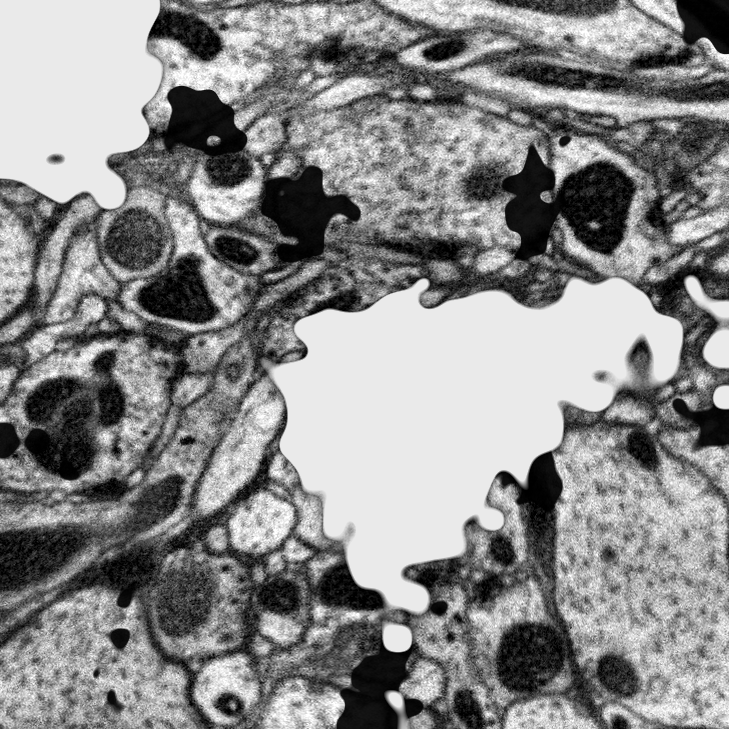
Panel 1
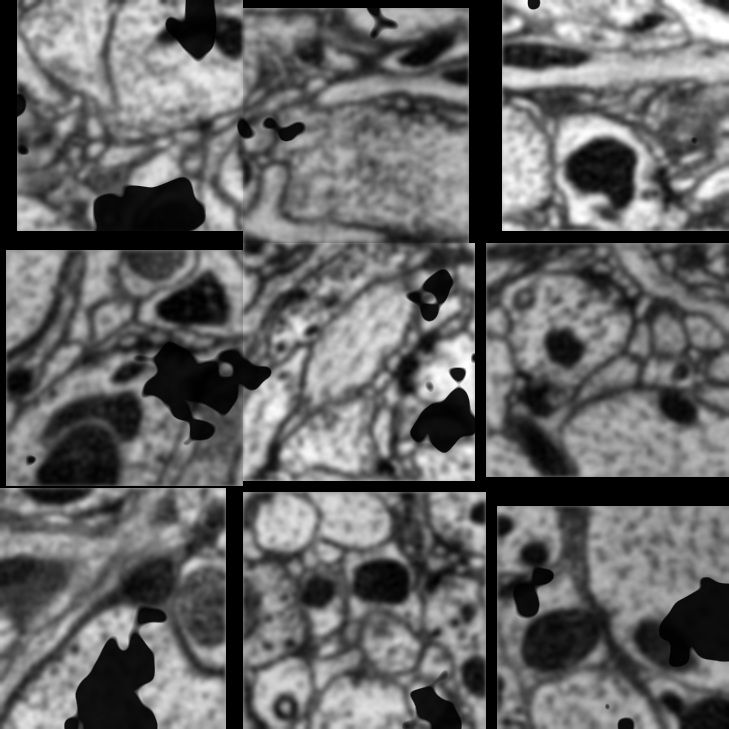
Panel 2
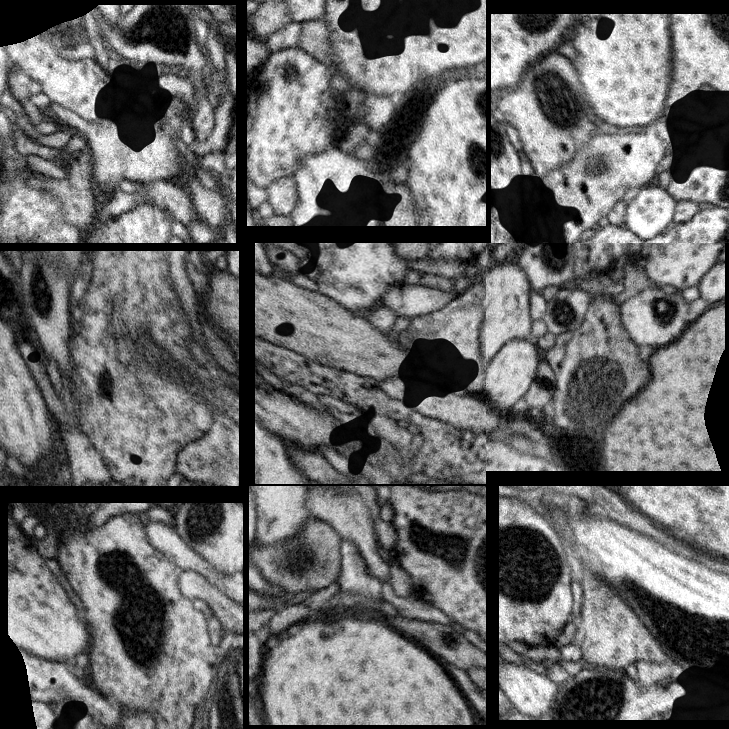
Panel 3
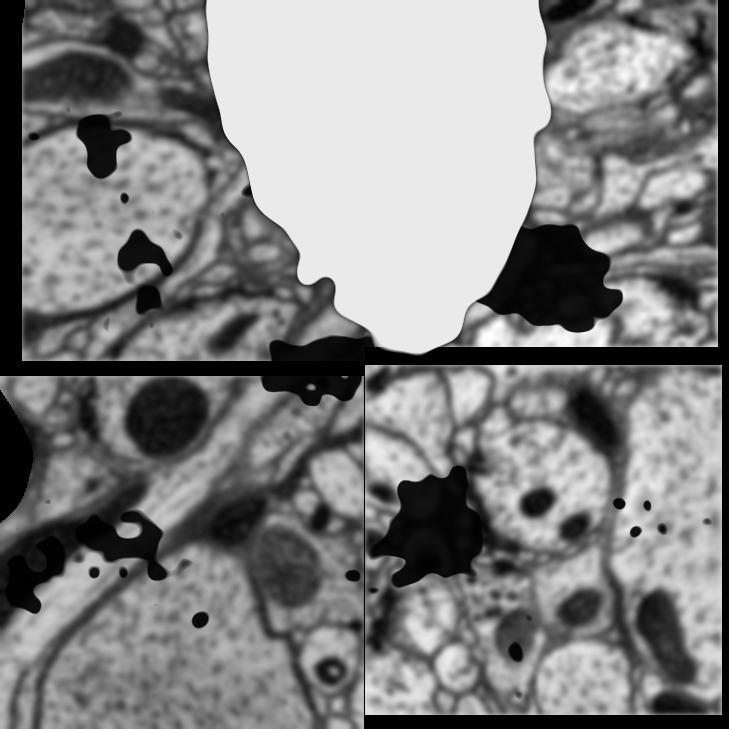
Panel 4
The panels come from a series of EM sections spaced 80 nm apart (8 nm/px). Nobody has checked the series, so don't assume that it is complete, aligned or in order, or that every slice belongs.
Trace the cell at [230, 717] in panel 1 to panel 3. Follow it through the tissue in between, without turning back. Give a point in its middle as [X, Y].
[650, 317]

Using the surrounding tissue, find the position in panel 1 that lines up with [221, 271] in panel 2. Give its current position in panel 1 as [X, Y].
[192, 265]

